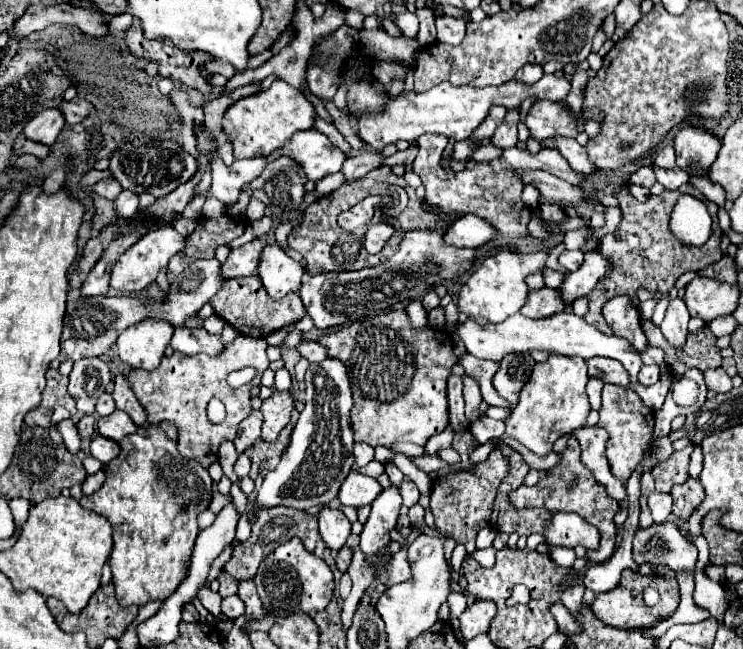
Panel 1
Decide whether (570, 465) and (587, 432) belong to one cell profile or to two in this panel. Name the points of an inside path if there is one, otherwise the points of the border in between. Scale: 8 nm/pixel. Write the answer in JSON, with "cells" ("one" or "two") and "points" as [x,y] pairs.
{"cells":"two","points":[[573,434],[581,447],[582,463],[592,472],[596,483],[602,485],[606,493],[612,499],[615,499],[621,508]]}

